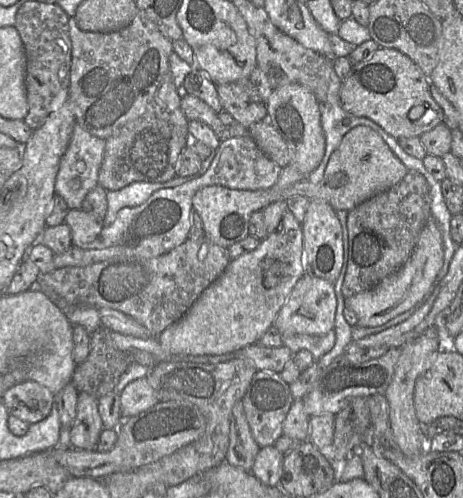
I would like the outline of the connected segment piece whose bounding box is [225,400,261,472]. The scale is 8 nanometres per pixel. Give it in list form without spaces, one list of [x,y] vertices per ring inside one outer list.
[[[240,400],[231,411],[229,447],[225,461],[246,472],[251,472],[260,449],[252,435],[242,400]]]

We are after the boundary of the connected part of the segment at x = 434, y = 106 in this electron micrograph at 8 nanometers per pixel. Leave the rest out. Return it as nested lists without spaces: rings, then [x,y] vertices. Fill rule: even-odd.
[[[379,47],[371,58],[352,65],[339,95],[344,110],[369,118],[399,139],[419,137],[443,123],[443,110],[432,97],[430,86],[429,78],[410,57],[396,49]]]

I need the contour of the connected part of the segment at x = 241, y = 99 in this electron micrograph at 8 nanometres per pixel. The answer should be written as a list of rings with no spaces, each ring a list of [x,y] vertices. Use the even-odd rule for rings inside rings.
[[[249,78],[216,86],[221,105],[245,128],[267,119],[265,102]]]

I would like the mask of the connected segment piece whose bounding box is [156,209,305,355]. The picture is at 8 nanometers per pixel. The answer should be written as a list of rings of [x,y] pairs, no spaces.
[[[286,209],[272,233],[260,240],[254,250],[231,259],[223,273],[204,289],[188,311],[160,332],[156,338],[162,348],[173,355],[223,355],[258,343],[264,332],[274,324],[277,313],[304,273],[301,223],[296,220],[292,212]]]

